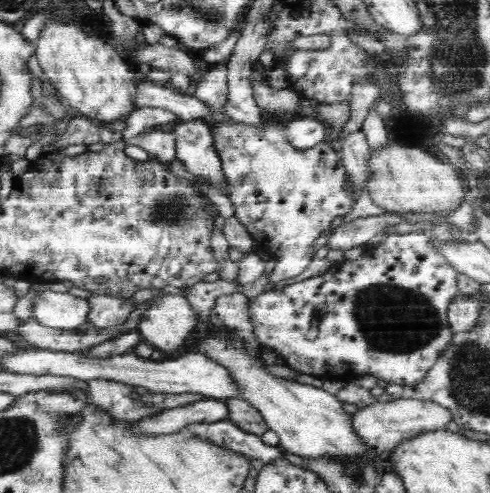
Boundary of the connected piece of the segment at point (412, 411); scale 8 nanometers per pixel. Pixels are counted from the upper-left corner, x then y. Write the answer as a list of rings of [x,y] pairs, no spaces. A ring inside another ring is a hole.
[[[415,398],[393,399],[385,403],[359,409],[353,415],[356,432],[366,440],[370,450],[380,455],[384,451],[395,449],[401,442],[429,432],[443,431],[453,420],[453,412],[441,404],[416,400]]]

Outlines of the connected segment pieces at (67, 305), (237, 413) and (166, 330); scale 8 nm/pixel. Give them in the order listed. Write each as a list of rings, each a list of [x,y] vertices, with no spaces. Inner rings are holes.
[[[46,291],[35,302],[33,318],[49,328],[71,330],[90,323],[92,307],[87,298],[73,296],[69,291]]]
[[[233,398],[226,400],[229,406],[230,419],[238,428],[246,432],[262,435],[269,429],[262,413],[244,398]]]
[[[172,290],[161,297],[155,296],[153,305],[146,311],[144,322],[137,330],[140,331],[148,345],[150,344],[164,353],[176,352],[178,348],[182,348],[186,344],[186,340],[198,326],[199,320],[194,311],[192,305],[184,297]]]

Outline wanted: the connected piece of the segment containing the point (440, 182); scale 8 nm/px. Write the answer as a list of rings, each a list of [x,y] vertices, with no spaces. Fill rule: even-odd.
[[[386,145],[383,151],[373,153],[370,159],[372,178],[369,182],[370,197],[382,209],[394,213],[450,214],[456,212],[469,193],[460,170],[437,153],[431,155],[419,147]]]

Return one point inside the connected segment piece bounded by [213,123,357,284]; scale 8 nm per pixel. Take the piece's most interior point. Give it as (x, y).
(285, 197)

